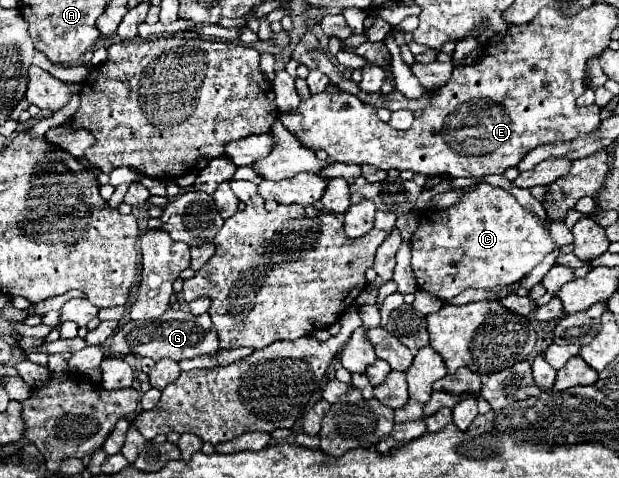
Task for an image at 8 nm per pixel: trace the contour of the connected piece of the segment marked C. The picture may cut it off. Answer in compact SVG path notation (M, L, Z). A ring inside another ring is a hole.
M480 183L452 207L424 211L412 235L412 271L420 289L448 301L464 289L492 289L526 277L548 253L570 245L572 231L554 219L538 219L508 191Z

